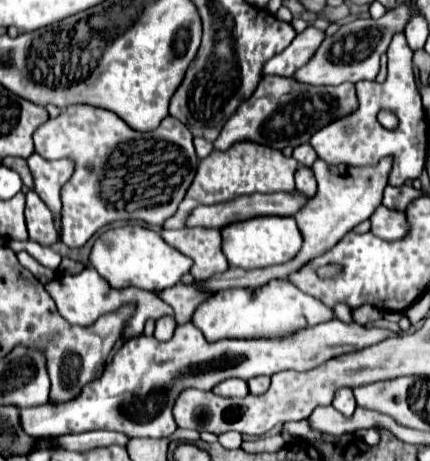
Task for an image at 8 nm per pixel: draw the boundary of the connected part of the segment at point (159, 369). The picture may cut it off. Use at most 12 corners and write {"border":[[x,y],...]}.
{"border":[[331,319],[279,339],[125,341],[73,403],[21,411],[33,439],[163,439],[185,389],[307,371],[397,333]]}

